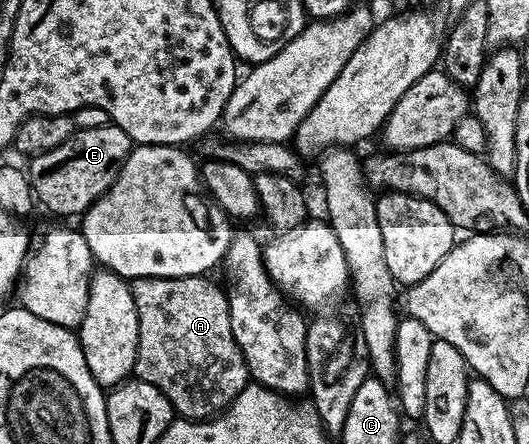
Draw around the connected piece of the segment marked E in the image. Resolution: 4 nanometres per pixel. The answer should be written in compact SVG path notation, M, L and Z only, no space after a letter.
M108 122L100 128L80 128L61 146L53 146L40 156L30 157L31 168L26 169L34 199L39 200L55 216L82 217L113 186L125 158L131 153L133 142L125 130Z

